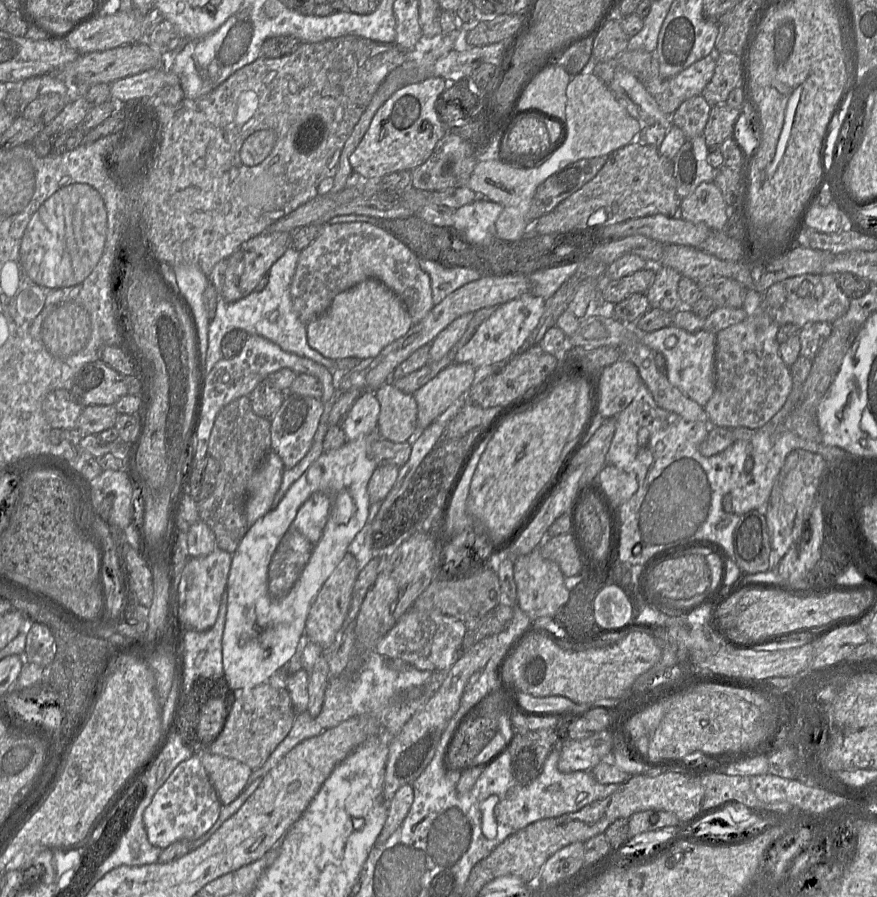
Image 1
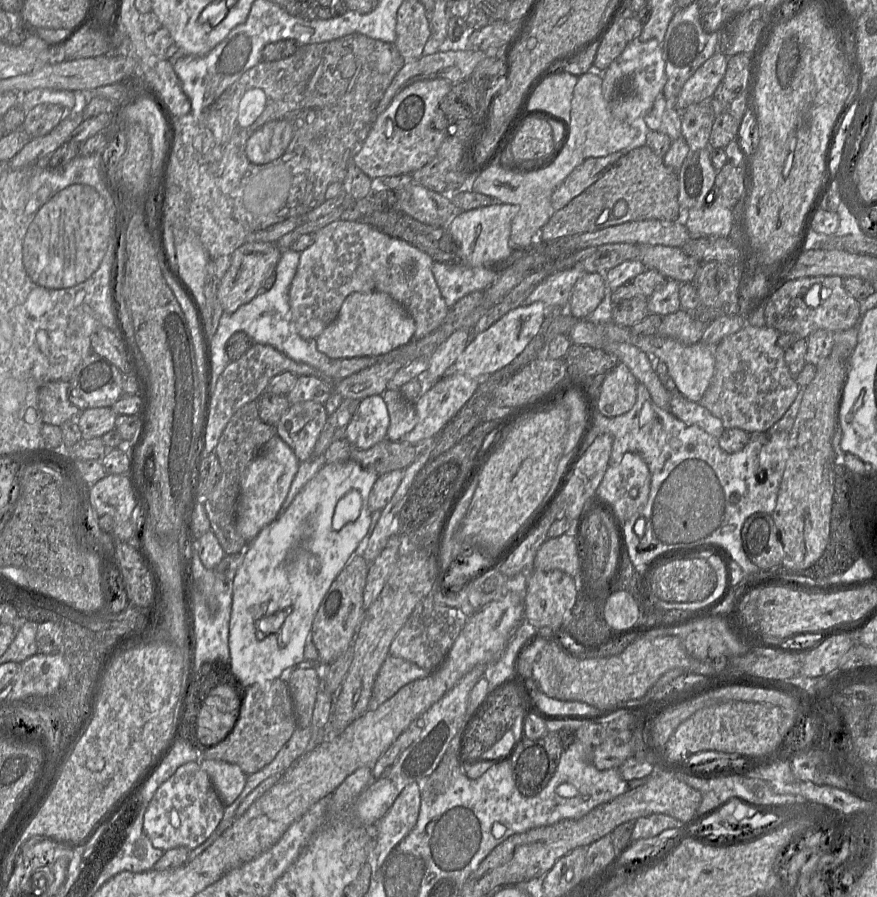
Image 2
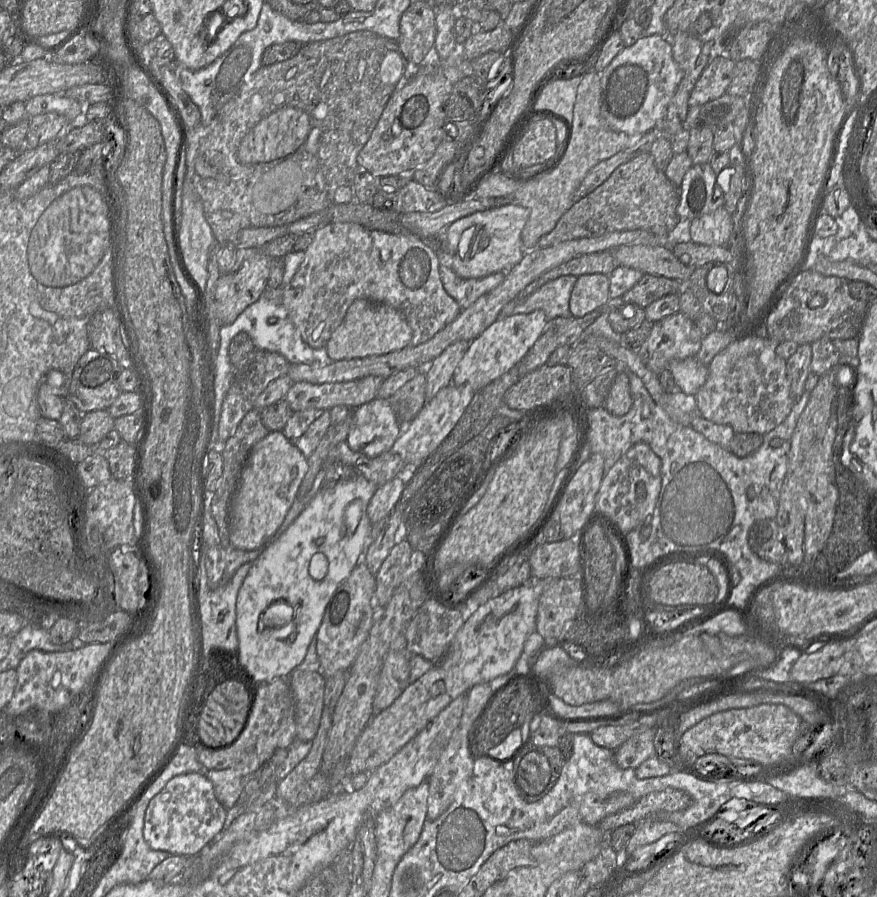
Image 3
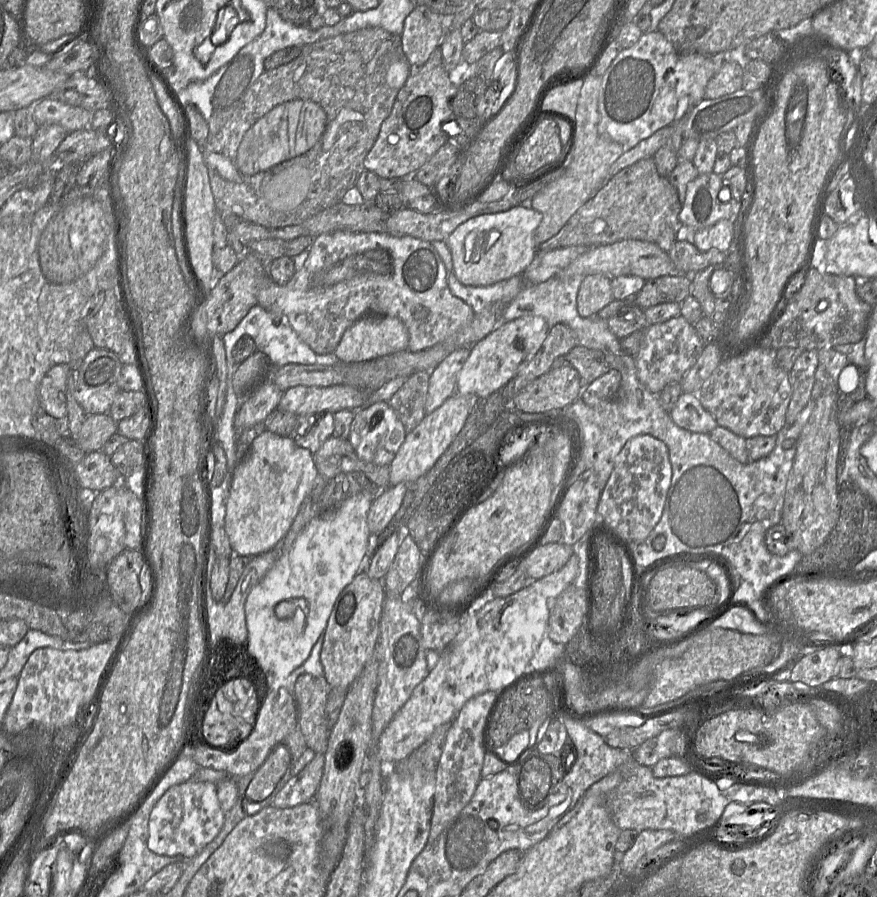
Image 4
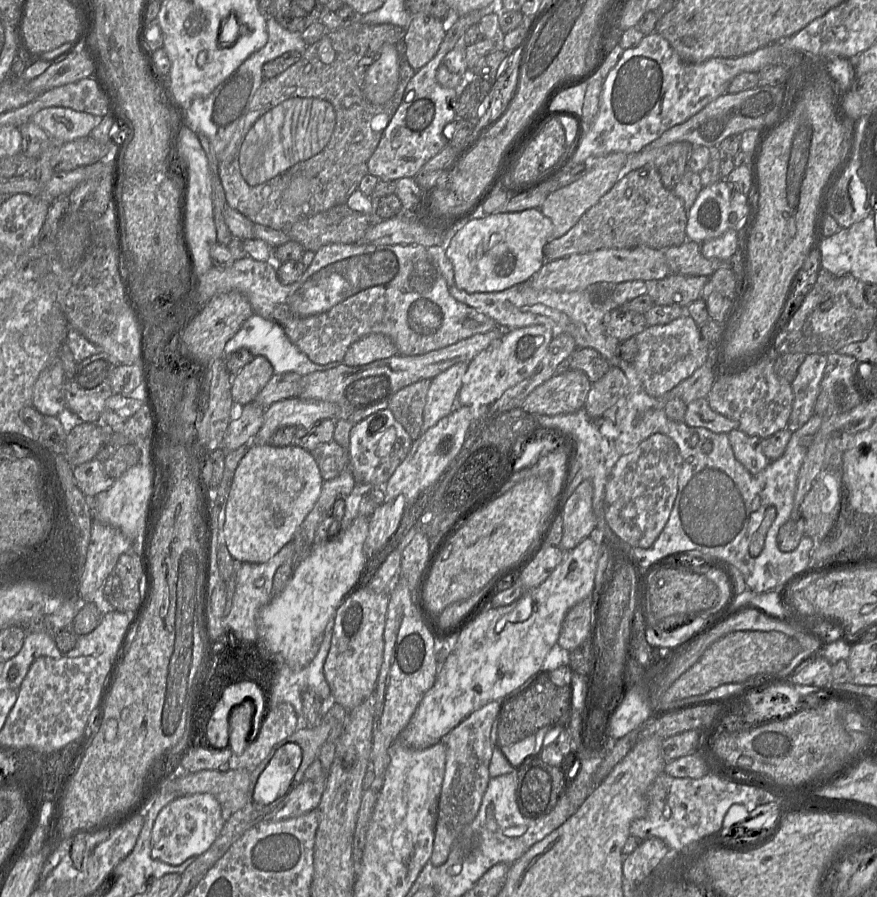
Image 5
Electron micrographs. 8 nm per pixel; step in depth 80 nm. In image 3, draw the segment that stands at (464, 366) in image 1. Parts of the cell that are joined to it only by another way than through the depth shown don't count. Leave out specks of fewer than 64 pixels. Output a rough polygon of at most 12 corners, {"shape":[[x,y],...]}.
{"shape":[[453,383],[426,401],[391,450],[422,465],[473,402]]}

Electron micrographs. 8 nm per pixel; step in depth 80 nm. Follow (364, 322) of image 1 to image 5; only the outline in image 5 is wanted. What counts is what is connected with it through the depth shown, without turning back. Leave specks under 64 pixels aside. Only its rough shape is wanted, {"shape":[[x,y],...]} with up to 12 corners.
{"shape":[[369,334],[353,343],[343,359],[362,366],[398,354],[393,341]]}

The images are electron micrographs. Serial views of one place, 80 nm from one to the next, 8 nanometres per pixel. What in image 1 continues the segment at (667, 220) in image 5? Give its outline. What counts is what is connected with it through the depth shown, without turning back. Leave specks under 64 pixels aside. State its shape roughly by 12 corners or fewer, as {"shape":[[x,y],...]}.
{"shape":[[633,141],[530,230],[678,216],[672,160]]}

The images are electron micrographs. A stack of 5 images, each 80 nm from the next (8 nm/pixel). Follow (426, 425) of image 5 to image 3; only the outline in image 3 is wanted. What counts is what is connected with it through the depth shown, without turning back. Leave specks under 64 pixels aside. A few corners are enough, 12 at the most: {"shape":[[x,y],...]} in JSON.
{"shape":[[469,343],[451,344],[421,369],[426,401],[452,383]]}

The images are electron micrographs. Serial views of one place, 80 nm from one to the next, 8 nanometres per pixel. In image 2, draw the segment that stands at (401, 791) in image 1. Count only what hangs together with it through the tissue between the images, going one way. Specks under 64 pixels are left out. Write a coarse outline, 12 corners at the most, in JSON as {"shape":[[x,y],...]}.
{"shape":[[417,783],[406,786],[376,824],[374,858],[383,863],[415,827]]}

